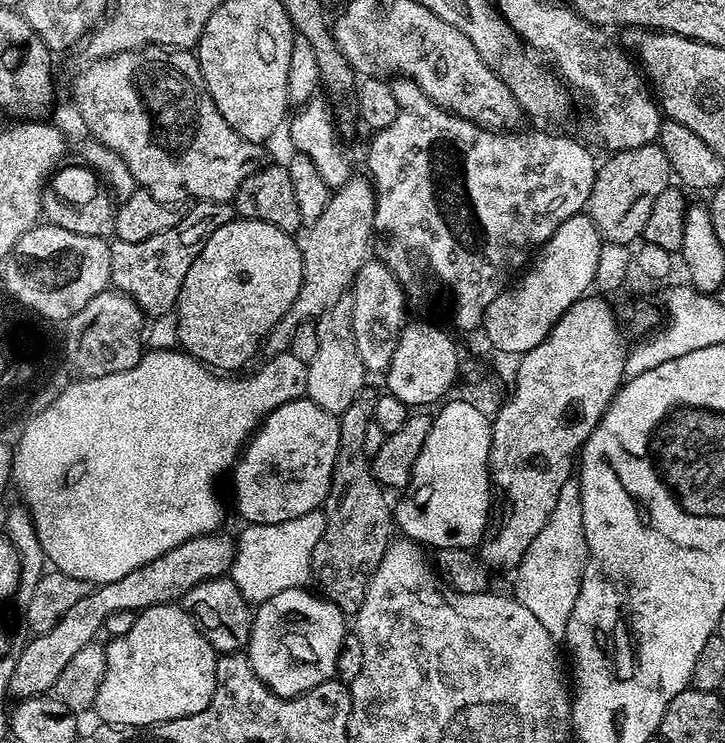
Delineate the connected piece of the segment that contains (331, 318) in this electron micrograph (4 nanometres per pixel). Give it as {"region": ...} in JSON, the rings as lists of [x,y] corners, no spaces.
{"region":[[[345,298],[334,302],[323,314],[317,316],[314,325],[318,336],[318,352],[308,362],[307,399],[312,400],[322,410],[339,414],[354,402],[354,398],[366,386],[366,373],[362,358],[358,358],[358,346],[354,342],[352,329],[352,301]]]}

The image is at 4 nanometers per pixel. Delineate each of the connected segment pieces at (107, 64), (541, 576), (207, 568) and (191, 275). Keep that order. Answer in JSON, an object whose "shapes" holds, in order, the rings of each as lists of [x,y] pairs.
{"shapes":[[[[159,46],[132,48],[129,52],[119,52],[113,56],[102,56],[93,59],[91,63],[92,65],[89,68],[81,70],[80,77],[72,84],[72,96],[76,99],[76,108],[80,111],[85,126],[92,131],[89,132],[91,137],[95,140],[101,140],[106,146],[110,146],[112,150],[122,154],[122,160],[130,166],[130,172],[134,174],[137,185],[143,191],[152,195],[158,202],[176,206],[179,205],[179,200],[188,199],[188,201],[192,202],[202,200],[231,201],[242,186],[242,182],[246,178],[250,178],[250,174],[254,174],[262,167],[262,159],[260,160],[261,145],[249,140],[243,140],[226,122],[226,118],[222,118],[222,114],[218,114],[218,106],[214,106],[214,102],[208,93],[208,84],[204,81],[200,61],[196,59],[191,51],[183,48],[161,48]]],[[[570,478],[562,486],[558,502],[554,502],[554,510],[550,510],[550,518],[546,518],[546,526],[542,526],[538,538],[530,542],[522,562],[514,570],[514,598],[526,606],[534,618],[542,618],[542,622],[546,622],[546,630],[553,638],[563,637],[566,622],[570,622],[570,610],[574,610],[574,601],[580,593],[587,564],[586,530],[582,526],[582,494],[579,483]]],[[[217,530],[209,536],[190,538],[190,542],[182,542],[182,546],[166,550],[166,554],[154,558],[154,562],[146,562],[146,566],[130,570],[126,578],[118,578],[118,582],[102,584],[89,590],[86,598],[74,602],[74,606],[66,610],[54,630],[33,635],[33,640],[18,653],[9,693],[16,695],[16,698],[51,693],[58,682],[58,674],[62,674],[62,669],[66,667],[66,662],[70,662],[70,658],[74,658],[74,654],[78,654],[82,646],[101,635],[104,620],[110,618],[110,614],[118,610],[130,610],[139,614],[155,604],[175,604],[183,601],[184,595],[194,590],[194,586],[231,573],[237,541],[232,536],[223,536],[222,533],[223,531]]],[[[233,218],[230,222],[226,222],[222,226],[218,226],[218,230],[214,230],[214,234],[210,234],[210,238],[200,247],[198,258],[194,258],[194,262],[190,266],[190,270],[186,270],[186,278],[182,278],[182,290],[176,299],[176,307],[174,315],[176,317],[176,338],[179,347],[188,355],[199,360],[201,364],[212,370],[219,370],[224,374],[232,374],[240,368],[252,355],[257,351],[261,351],[268,335],[276,323],[290,309],[291,303],[294,302],[298,294],[299,287],[302,286],[303,278],[303,254],[301,245],[296,240],[297,237],[291,232],[283,232],[278,230],[278,226],[274,226],[270,222],[262,222],[261,220],[245,220],[243,218]]]]}

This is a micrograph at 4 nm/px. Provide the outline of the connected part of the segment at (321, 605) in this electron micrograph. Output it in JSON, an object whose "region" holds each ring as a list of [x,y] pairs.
{"region":[[[304,588],[282,590],[280,594],[259,604],[252,618],[252,633],[246,649],[248,661],[252,663],[254,674],[258,674],[264,685],[279,696],[300,696],[336,676],[338,646],[342,646],[342,638],[346,635],[346,616],[323,595],[308,591]]]}

